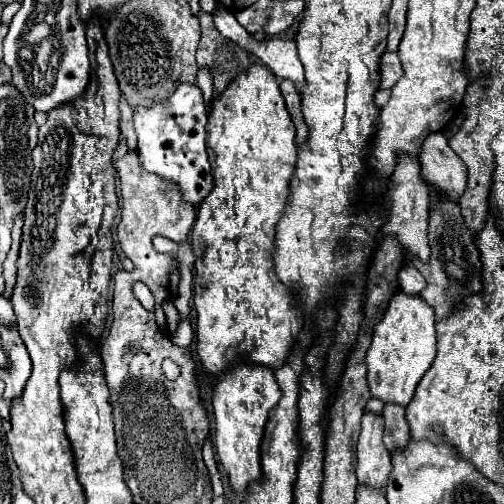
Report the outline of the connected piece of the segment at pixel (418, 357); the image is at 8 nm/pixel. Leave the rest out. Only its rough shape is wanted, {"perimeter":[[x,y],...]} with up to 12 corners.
{"perimeter":[[397,292],[367,350],[371,398],[407,406],[435,352],[435,316]]}

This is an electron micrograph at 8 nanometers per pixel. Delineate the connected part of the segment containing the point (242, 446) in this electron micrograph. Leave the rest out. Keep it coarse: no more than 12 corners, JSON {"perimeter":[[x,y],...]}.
{"perimeter":[[265,366],[217,382],[215,452],[243,496],[263,480],[261,440],[283,392]]}

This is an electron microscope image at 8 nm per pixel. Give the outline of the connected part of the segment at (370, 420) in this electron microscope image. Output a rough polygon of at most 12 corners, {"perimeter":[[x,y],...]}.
{"perimeter":[[361,418],[357,482],[385,490],[391,456],[383,418]]}

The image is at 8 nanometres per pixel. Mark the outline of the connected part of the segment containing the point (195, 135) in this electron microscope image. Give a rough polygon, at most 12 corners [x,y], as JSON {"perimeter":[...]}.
{"perimeter":[[199,86],[135,108],[141,166],[199,204],[213,190]]}

